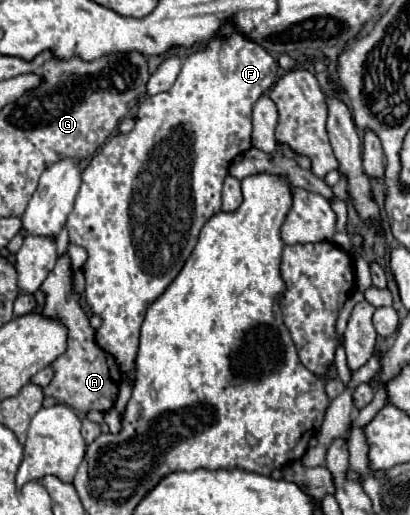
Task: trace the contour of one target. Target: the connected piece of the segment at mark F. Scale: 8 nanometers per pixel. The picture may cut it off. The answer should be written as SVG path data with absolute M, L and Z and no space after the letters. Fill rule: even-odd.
M225 22L205 48L185 58L173 90L147 96L135 114L135 128L129 134L109 138L81 172L81 188L75 198L75 208L69 214L67 230L71 242L87 250L87 262L83 264L87 284L85 302L101 318L101 326L95 330L95 342L115 358L121 372L127 374L127 380L131 380L129 374L135 370L139 328L145 312L175 280L191 256L203 224L221 210L221 186L229 170L227 166L235 156L251 148L251 112L255 102L273 88L277 68L275 58L263 46Z

